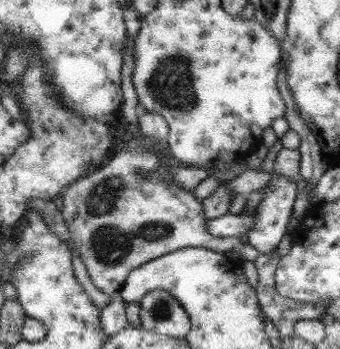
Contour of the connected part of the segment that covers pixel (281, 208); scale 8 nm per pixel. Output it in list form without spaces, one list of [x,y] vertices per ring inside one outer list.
[[[272,174],[270,182],[266,184],[263,190],[264,198],[258,204],[258,214],[256,214],[254,226],[247,234],[248,243],[262,254],[277,255],[278,243],[289,231],[289,223],[291,222],[292,214],[294,214],[294,203],[296,202],[296,195],[298,195],[298,188],[286,176]]]

